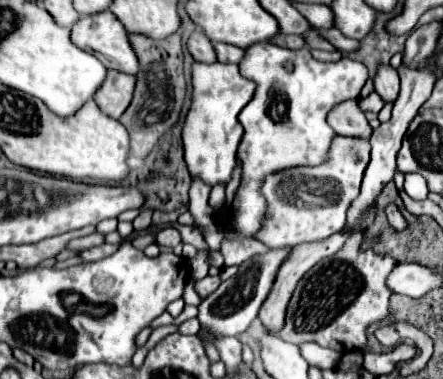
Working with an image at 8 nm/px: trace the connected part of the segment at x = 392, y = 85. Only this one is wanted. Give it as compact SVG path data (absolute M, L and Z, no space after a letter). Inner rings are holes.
M378 64L376 68L376 76L374 76L374 88L376 92L386 100L392 102L398 98L398 90L400 90L400 78L398 72L390 66L390 64Z

